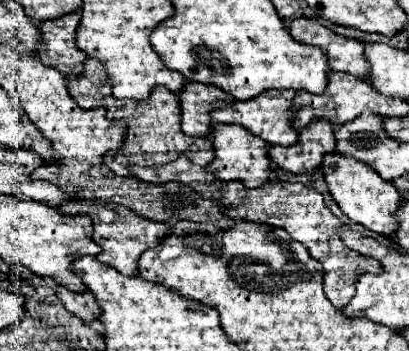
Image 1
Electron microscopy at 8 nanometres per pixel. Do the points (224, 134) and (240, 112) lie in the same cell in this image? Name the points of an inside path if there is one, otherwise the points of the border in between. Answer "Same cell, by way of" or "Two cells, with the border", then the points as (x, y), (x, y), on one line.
Two cells, with the border (212, 124), (226, 123), (243, 126), (248, 129), (248, 132), (254, 133), (257, 137), (270, 144), (270, 146)

